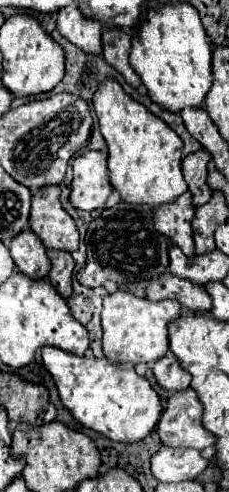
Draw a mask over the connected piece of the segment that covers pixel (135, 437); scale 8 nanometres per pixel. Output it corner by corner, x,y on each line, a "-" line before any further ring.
52,346
42,348
42,360
54,378
62,404
84,428
122,444
140,442
154,430
162,412
160,398
150,382
140,378
132,366
118,366
108,358
74,356

